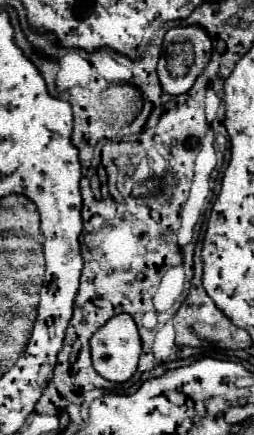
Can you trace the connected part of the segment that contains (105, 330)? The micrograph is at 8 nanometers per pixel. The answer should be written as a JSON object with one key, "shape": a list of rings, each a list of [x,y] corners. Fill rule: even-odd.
{"shape":[[[118,313],[114,315],[108,323],[104,323],[90,339],[90,347],[92,347],[92,363],[94,369],[108,381],[120,383],[120,381],[128,381],[136,367],[138,367],[138,357],[142,353],[142,337],[138,333],[138,327],[134,323],[134,319],[128,313]]]}

